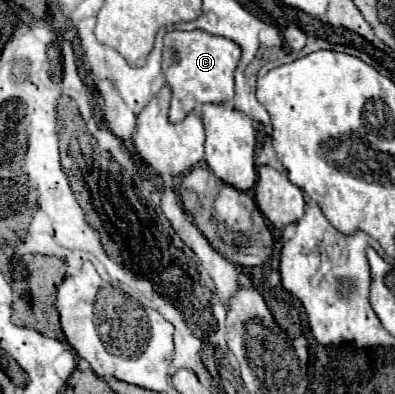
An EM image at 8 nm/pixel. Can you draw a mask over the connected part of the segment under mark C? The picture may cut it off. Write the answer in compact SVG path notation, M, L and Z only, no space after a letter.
M171 30L165 34L163 46L163 74L171 88L171 110L169 120L181 122L197 104L223 104L233 100L233 72L239 64L241 48L221 36L205 34L203 30L181 32Z

